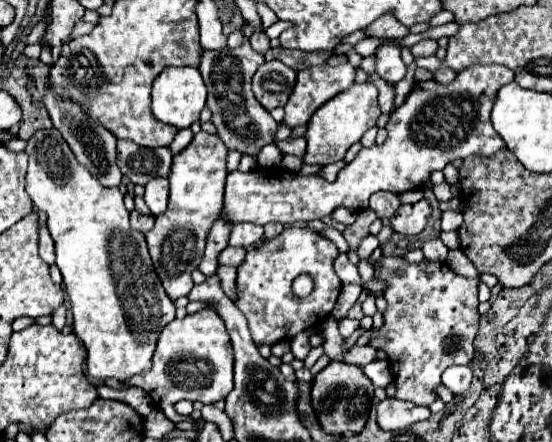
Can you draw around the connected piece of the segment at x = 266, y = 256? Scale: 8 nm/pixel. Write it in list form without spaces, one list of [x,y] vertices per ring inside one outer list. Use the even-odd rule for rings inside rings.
[[[286,227],[278,237],[254,247],[252,251],[246,253],[246,259],[242,265],[238,265],[238,277],[236,277],[236,307],[246,315],[248,319],[248,327],[250,327],[250,333],[252,333],[252,339],[258,345],[276,345],[280,343],[282,339],[292,339],[296,337],[298,333],[310,329],[310,327],[316,327],[318,323],[322,323],[330,311],[334,309],[334,303],[340,295],[340,289],[342,289],[342,281],[338,279],[338,275],[334,273],[334,259],[338,255],[338,249],[332,241],[320,237],[316,231],[312,229],[300,229],[300,227]],[[302,273],[308,273],[312,279],[314,279],[314,291],[300,299],[292,293],[292,279],[302,275]]]

